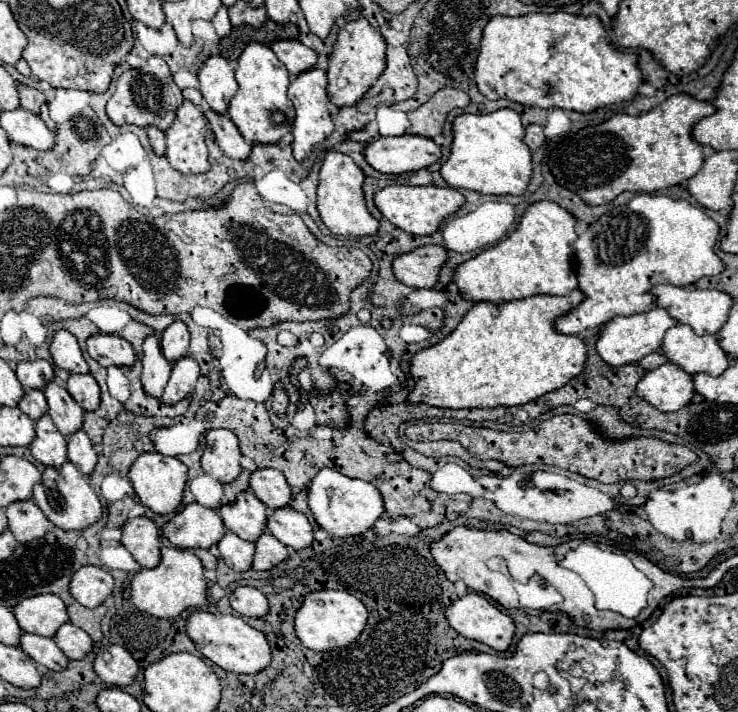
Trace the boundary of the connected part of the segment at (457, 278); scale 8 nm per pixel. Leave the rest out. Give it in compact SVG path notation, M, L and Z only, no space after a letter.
M549 200L535 202L535 204L527 206L525 214L521 216L521 222L505 240L493 244L491 248L483 250L475 258L469 258L463 264L459 264L453 270L453 282L459 286L461 298L465 298L469 302L491 302L495 306L499 306L503 302L535 296L535 294L551 294L551 296L569 294L577 288L577 276L575 276L575 268L571 262L573 260L571 242L575 238L577 238L575 220L573 220L573 216L569 216L569 212L565 212L565 208L561 208L559 204L549 202Z

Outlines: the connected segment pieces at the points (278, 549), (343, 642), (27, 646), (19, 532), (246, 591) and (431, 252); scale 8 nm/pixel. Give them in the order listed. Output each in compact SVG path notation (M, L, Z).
M265 532L255 542L255 556L253 556L253 570L271 570L279 562L289 556L285 544L281 544L273 534Z
M317 590L305 596L301 608L295 614L295 632L303 646L311 650L333 650L353 644L367 624L367 608L353 594L345 590Z
M23 632L21 634L21 644L25 654L29 654L35 662L43 664L45 668L49 670L63 670L67 668L67 656L57 648L57 644L53 642L53 638L47 638L47 636L37 636L37 634L29 634L29 632Z
M33 500L11 502L5 508L5 514L9 518L9 530L21 544L41 538L49 528L49 520L45 520L45 514Z
M237 586L229 600L231 600L233 610L237 610L241 616L261 618L269 610L265 594L253 586Z
M419 246L393 260L393 274L411 288L433 288L445 260L447 250L443 246Z

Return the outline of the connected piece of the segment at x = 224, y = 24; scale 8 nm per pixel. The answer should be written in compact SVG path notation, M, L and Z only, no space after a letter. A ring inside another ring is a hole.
M221 6L217 16L213 18L213 24L215 24L215 30L219 34L219 38L227 36L231 32L231 20L229 20L229 8L227 6Z

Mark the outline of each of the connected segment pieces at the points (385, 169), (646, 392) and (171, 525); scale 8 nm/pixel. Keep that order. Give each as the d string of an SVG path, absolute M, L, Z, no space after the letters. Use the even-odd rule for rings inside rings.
M403 134L395 138L379 136L365 148L365 160L383 174L415 172L435 164L441 158L441 148L423 136Z
M663 364L649 370L635 388L637 396L661 412L677 412L687 406L693 398L691 374L677 368L675 364Z
M197 502L183 506L163 528L161 536L165 536L177 548L209 548L221 540L225 534L225 526L221 516L205 508Z

